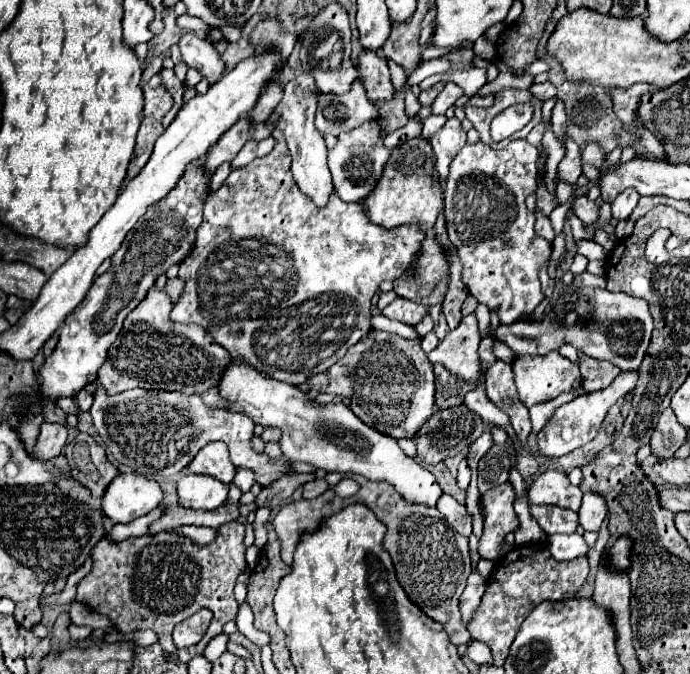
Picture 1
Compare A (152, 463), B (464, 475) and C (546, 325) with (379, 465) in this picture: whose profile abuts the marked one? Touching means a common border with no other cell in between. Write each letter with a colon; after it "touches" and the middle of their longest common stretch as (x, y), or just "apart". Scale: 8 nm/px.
A: touches (244, 414)
B: apart
C: apart

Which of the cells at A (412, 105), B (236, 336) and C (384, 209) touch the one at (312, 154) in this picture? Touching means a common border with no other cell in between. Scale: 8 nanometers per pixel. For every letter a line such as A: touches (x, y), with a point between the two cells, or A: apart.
A: apart
B: touches (293, 176)
C: apart

